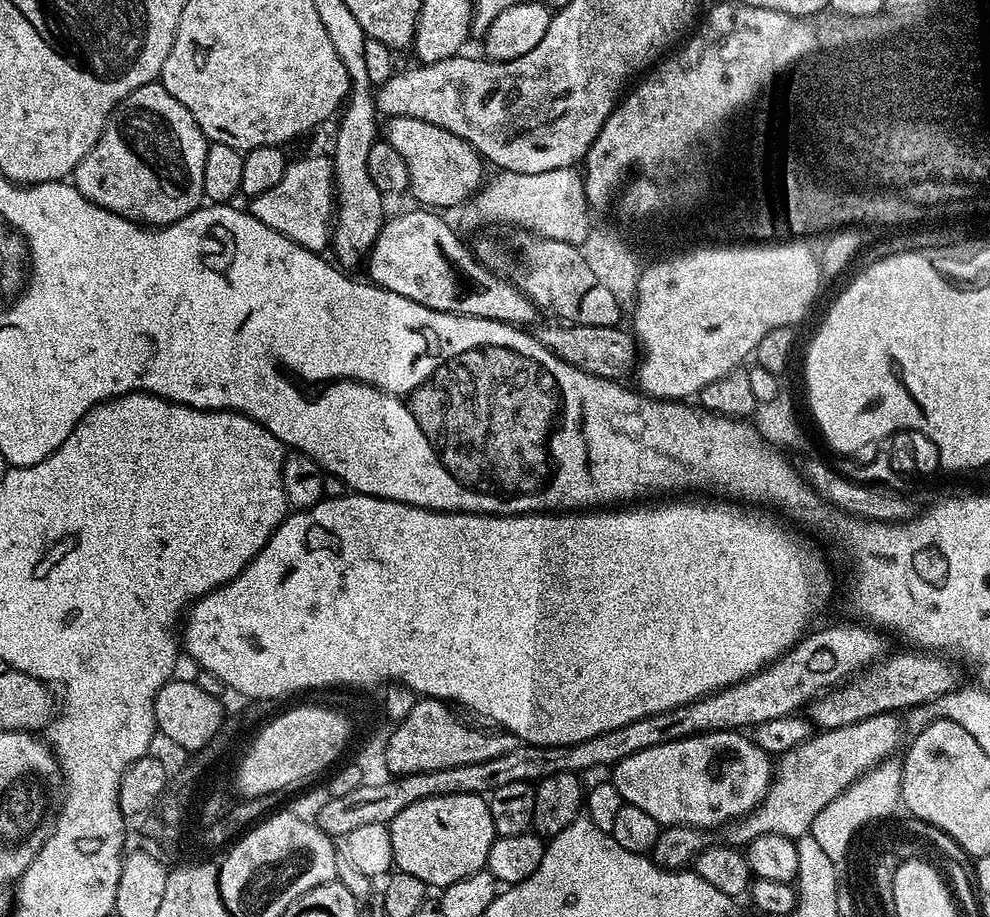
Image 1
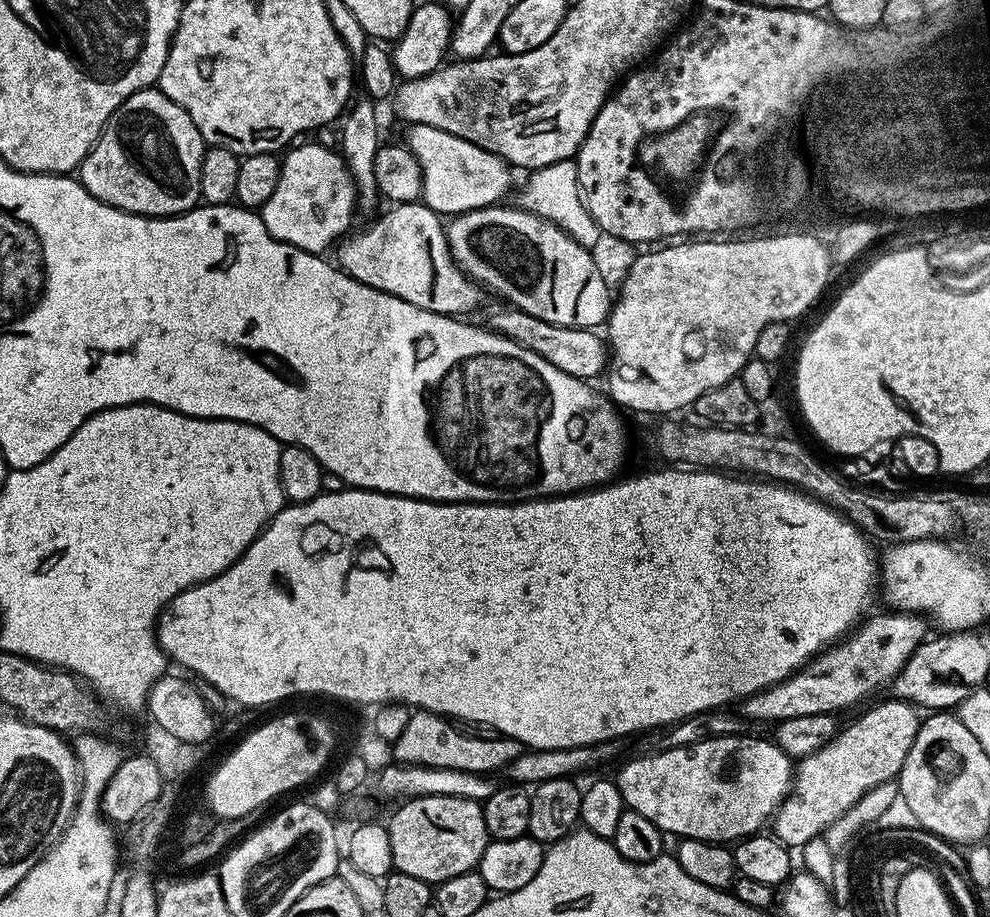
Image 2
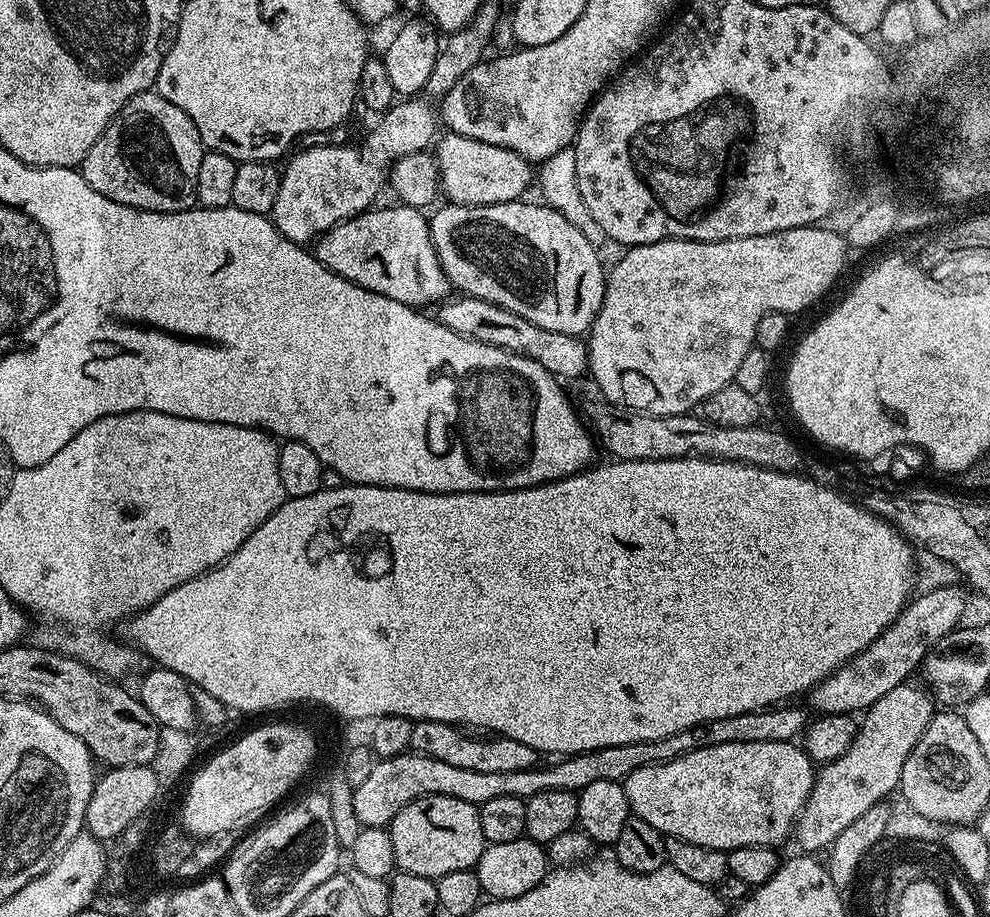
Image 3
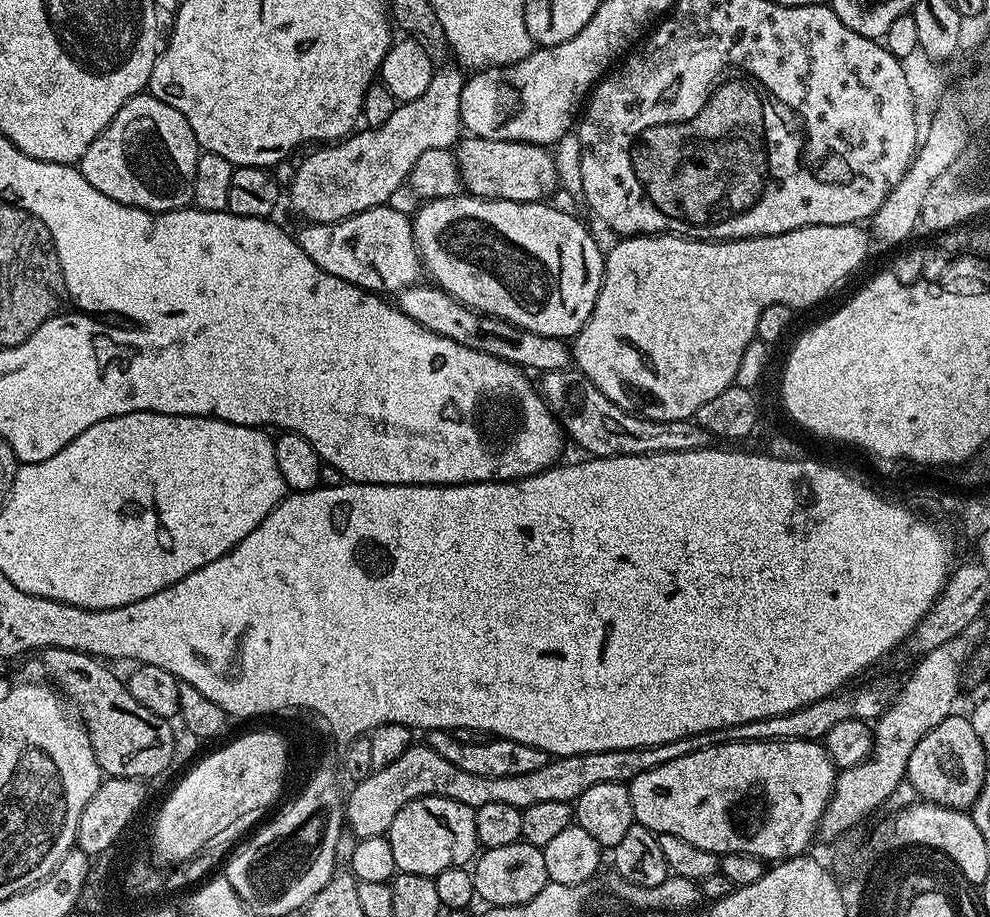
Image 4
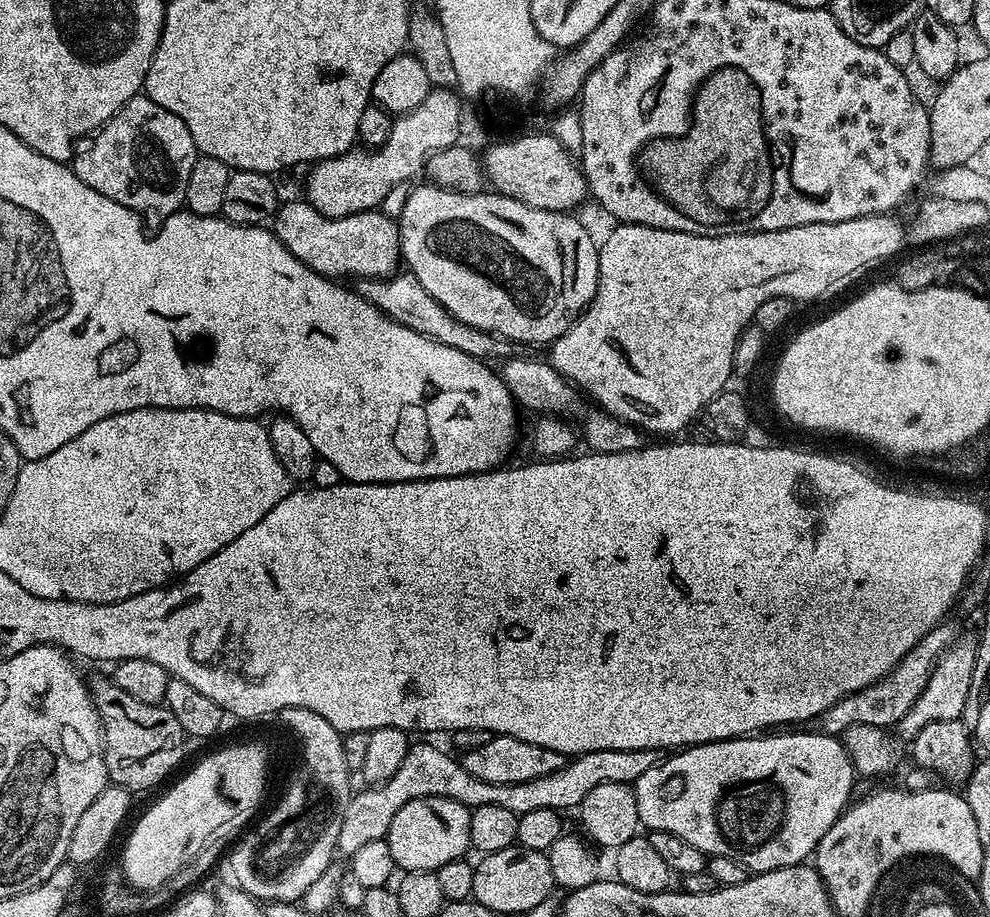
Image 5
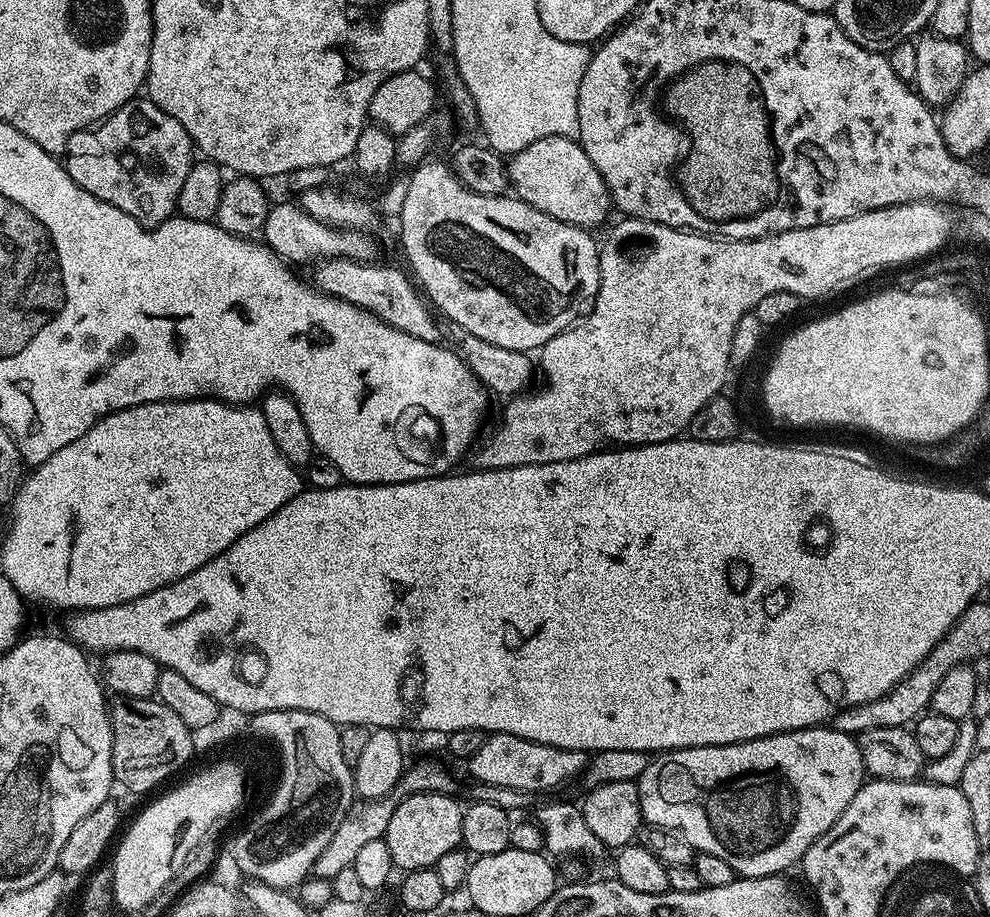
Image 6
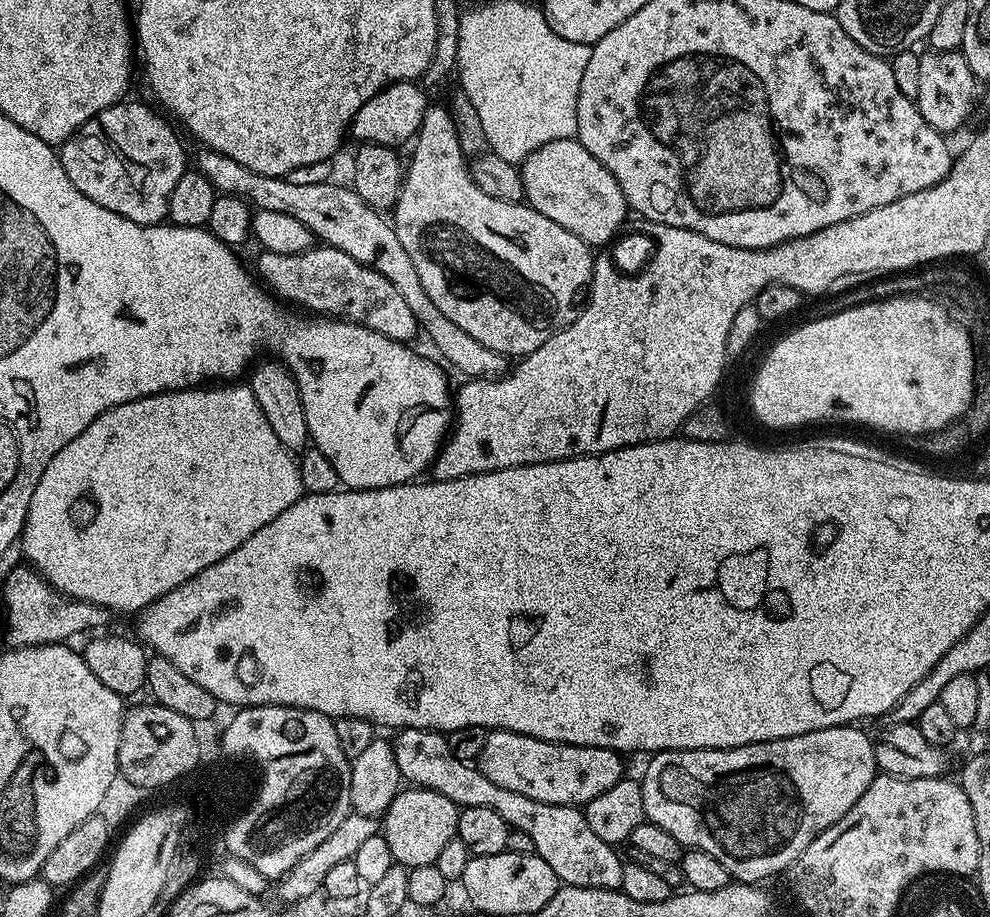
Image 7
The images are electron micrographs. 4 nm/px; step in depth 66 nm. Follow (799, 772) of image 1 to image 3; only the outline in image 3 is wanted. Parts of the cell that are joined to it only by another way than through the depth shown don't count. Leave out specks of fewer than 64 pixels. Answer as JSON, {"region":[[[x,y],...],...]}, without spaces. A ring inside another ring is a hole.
{"region":[[[905,682],[894,686],[890,694],[882,694],[878,702],[874,702],[866,710],[862,723],[859,725],[854,742],[842,758],[823,765],[817,771],[816,781],[812,787],[812,793],[807,802],[804,803],[800,816],[796,819],[794,829],[794,840],[800,843],[799,851],[804,854],[820,854],[820,851],[831,849],[832,844],[852,822],[855,822],[866,813],[866,810],[880,801],[887,801],[900,786],[902,778],[902,766],[906,766],[906,758],[910,758],[910,750],[918,746],[918,738],[930,726],[934,715],[934,697],[927,687]]]}

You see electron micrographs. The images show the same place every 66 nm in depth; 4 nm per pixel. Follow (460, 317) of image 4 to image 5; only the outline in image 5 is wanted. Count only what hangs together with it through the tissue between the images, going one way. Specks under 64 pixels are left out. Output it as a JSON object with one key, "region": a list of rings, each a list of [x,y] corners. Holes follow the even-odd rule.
{"region":[[[400,270],[396,275],[387,276],[384,280],[357,279],[354,290],[362,298],[369,300],[375,308],[385,312],[394,322],[422,334],[427,340],[433,340],[442,346],[454,346],[454,350],[462,350],[477,358],[507,358],[513,355],[513,341],[505,340],[503,336],[495,336],[493,332],[478,330],[450,314],[446,306],[442,306],[442,302],[438,302],[438,298],[434,298],[434,294],[430,294],[430,290],[422,286],[422,282],[418,282],[413,272]]]}

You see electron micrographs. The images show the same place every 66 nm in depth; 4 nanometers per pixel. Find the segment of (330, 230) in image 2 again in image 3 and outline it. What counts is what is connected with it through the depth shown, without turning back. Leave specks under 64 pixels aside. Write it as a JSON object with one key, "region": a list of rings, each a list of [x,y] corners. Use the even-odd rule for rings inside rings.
{"region":[[[404,98],[393,103],[377,119],[380,121],[376,129],[365,138],[361,148],[351,148],[348,144],[316,144],[298,153],[284,166],[278,198],[270,213],[280,234],[290,241],[308,244],[334,225],[371,209],[382,186],[387,185],[392,165],[406,154],[431,149],[437,139],[437,105],[420,99],[424,98]]]}

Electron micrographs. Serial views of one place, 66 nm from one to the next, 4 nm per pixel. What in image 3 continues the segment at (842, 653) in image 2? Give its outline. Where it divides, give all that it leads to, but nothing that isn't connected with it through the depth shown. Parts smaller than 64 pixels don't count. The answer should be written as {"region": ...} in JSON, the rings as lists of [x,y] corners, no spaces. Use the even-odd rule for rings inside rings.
{"region":[[[958,585],[932,588],[925,596],[919,596],[898,614],[896,621],[877,640],[866,646],[866,650],[847,660],[821,684],[812,687],[810,699],[813,713],[826,716],[863,713],[871,704],[878,702],[882,694],[890,694],[894,686],[905,683],[911,677],[908,675],[923,665],[925,656],[943,645],[944,639],[961,627],[963,620],[960,619],[964,616],[968,600]]]}

